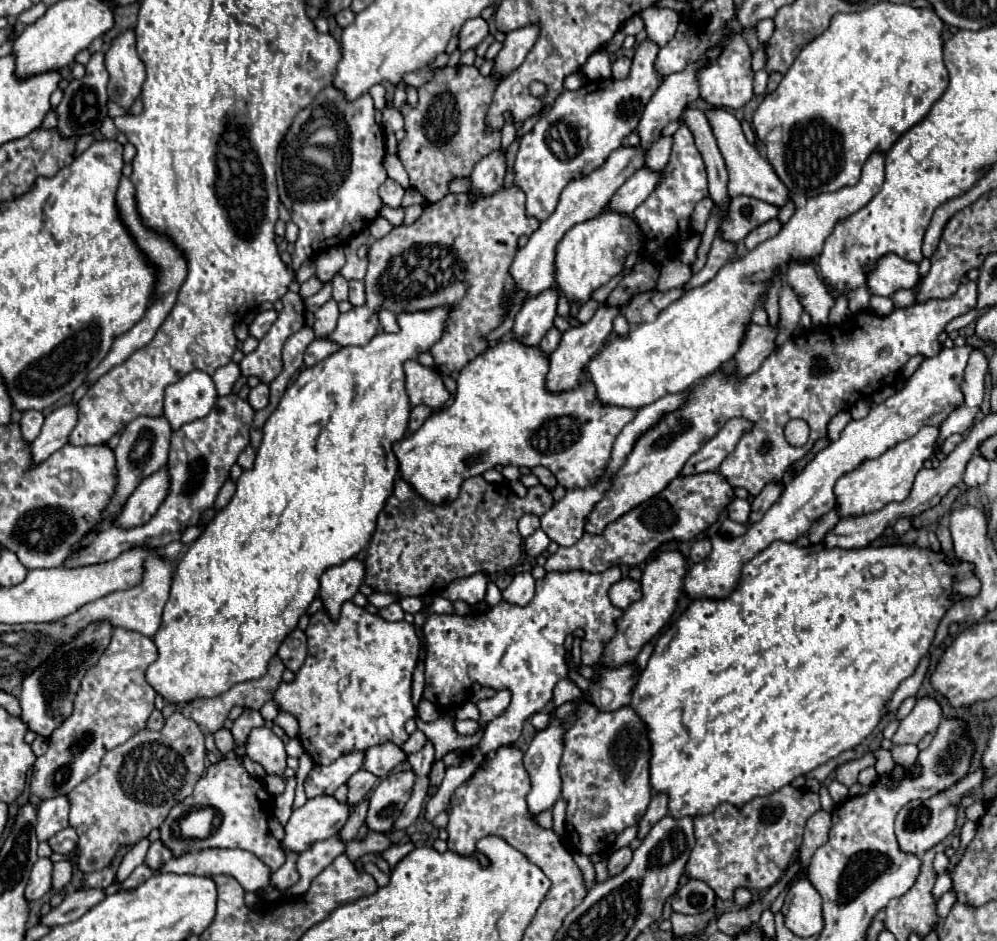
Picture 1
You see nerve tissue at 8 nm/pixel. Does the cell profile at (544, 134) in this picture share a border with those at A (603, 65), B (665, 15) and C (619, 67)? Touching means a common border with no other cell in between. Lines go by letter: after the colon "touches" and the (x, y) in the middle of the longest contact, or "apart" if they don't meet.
A: touches (599, 78)
B: touches (654, 42)
C: touches (628, 74)

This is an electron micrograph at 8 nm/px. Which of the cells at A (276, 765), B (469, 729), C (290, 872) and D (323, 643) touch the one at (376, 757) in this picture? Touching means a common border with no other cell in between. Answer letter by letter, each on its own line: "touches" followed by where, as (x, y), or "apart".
A: apart
B: apart
C: apart
D: touches (382, 743)

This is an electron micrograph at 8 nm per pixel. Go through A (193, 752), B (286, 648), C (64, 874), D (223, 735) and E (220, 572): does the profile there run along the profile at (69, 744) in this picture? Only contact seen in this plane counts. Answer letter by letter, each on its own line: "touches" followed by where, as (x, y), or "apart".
A: touches (103, 757)
B: apart
C: apart
D: apart
E: touches (148, 666)

